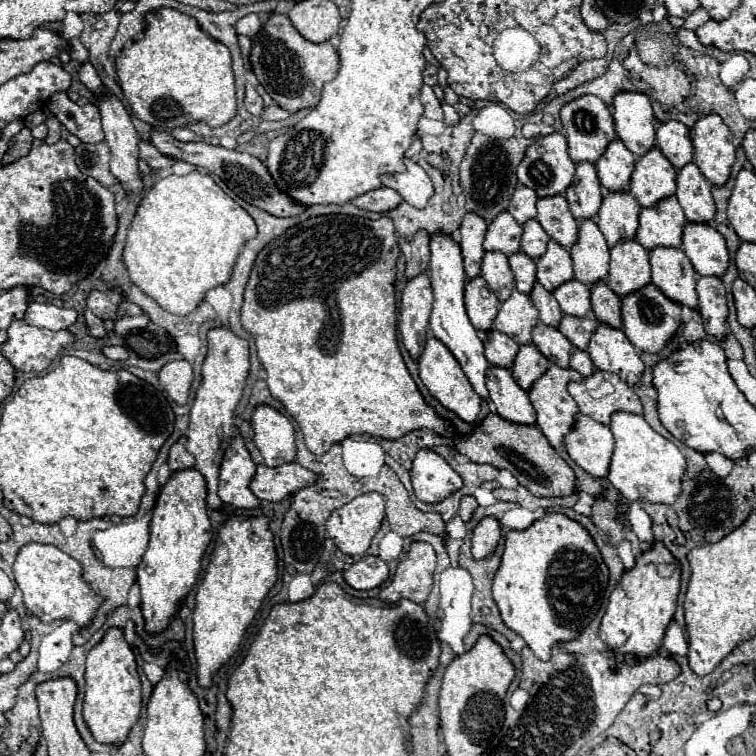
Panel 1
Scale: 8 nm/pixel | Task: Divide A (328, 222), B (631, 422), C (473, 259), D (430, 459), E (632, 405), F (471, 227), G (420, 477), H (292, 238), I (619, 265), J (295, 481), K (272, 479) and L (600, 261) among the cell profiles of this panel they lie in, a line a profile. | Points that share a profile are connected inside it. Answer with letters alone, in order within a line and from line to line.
A H
B
C F
D G
E
I
J K
L

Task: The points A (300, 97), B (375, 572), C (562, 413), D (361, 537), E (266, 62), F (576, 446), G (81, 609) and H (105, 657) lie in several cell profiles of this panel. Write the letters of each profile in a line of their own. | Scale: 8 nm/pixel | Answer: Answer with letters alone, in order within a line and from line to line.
A E
B
C
D
F
G
H

